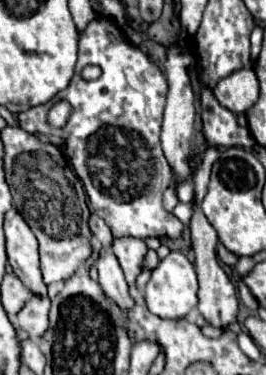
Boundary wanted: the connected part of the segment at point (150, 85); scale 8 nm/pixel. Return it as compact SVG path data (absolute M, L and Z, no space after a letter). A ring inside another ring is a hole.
M95 17L85 33L79 37L79 59L75 75L67 89L57 93L45 105L37 105L17 115L19 125L29 133L63 137L65 151L73 163L75 173L85 185L91 213L103 217L113 237L169 237L181 235L183 223L167 213L161 205L163 191L171 185L169 163L161 153L161 113L165 107L167 81L159 67L135 45L131 45L121 27L107 17ZM85 65L99 65L101 77L83 81L81 69ZM61 99L73 105L73 113L65 127L53 129L47 125L47 111ZM125 129L125 131L107 131Z

